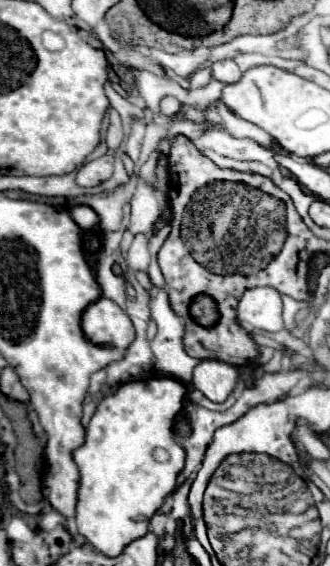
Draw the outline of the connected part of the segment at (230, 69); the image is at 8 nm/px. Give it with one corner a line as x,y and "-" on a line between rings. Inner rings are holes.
231,58
213,62
213,64
211,64
211,74
213,74
217,80
225,82
225,84
237,82
237,80
241,78
241,70
239,70
239,66
235,64
235,60
231,60

